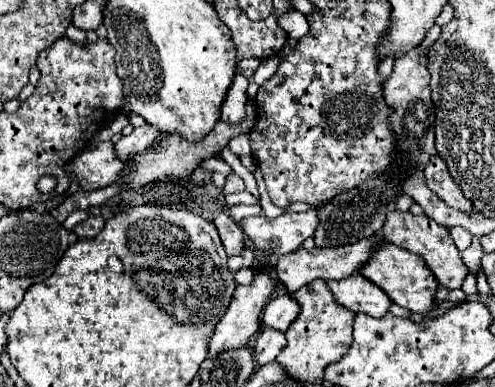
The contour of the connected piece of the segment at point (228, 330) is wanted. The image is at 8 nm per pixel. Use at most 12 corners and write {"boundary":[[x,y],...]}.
{"boundary":[[268,270],[236,286],[208,338],[208,358],[238,350],[258,334],[272,294]]}

